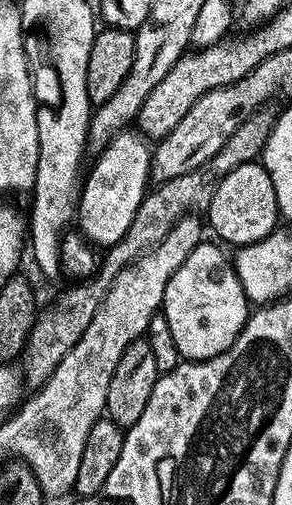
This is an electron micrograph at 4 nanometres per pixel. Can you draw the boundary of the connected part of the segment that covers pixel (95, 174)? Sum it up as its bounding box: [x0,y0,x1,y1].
[75,127,151,247]

